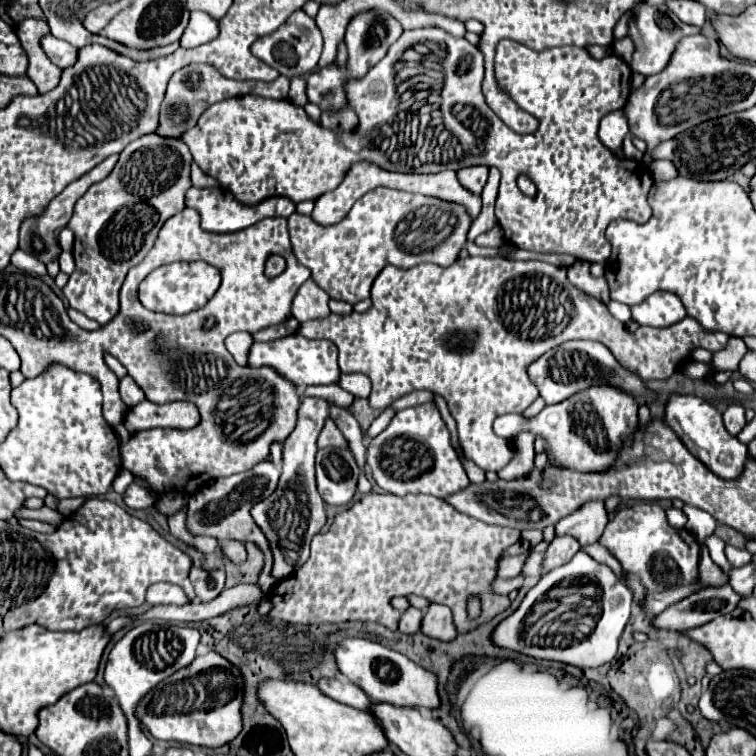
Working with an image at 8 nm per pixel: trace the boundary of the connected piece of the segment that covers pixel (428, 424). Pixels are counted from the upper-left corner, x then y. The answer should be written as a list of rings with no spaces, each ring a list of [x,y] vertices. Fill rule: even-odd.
[[[435,404],[399,410],[391,424],[367,446],[367,464],[375,482],[389,494],[431,494],[447,498],[469,486],[469,478],[451,446],[449,430]]]

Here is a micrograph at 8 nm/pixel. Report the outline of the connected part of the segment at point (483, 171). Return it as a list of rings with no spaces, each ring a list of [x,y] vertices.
[[[471,166],[471,168],[461,168],[457,172],[459,184],[463,184],[463,188],[467,188],[473,194],[481,194],[487,182],[487,174],[489,174],[487,166]]]

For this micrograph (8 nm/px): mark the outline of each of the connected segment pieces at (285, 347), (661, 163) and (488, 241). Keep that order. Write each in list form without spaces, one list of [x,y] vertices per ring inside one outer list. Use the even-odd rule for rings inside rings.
[[[291,334],[291,336],[279,338],[279,340],[271,340],[271,342],[253,342],[249,356],[247,356],[247,366],[253,366],[253,368],[269,366],[279,376],[291,380],[291,384],[295,384],[295,386],[333,384],[341,376],[339,366],[337,366],[335,344],[331,340],[309,340],[301,334]]]
[[[655,160],[649,164],[649,170],[651,170],[651,176],[655,182],[671,180],[677,176],[677,168],[669,160]]]
[[[495,226],[489,232],[479,234],[475,238],[475,244],[479,244],[479,246],[491,246],[491,248],[499,248],[503,242],[505,242],[505,238],[503,238],[503,230],[499,226]]]

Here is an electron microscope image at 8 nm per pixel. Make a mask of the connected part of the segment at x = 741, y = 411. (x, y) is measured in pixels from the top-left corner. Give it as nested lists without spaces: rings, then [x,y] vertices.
[[[729,404],[727,410],[723,412],[723,420],[725,420],[725,428],[733,436],[737,436],[739,430],[747,424],[747,420],[745,420],[745,408],[739,406],[739,404]]]

